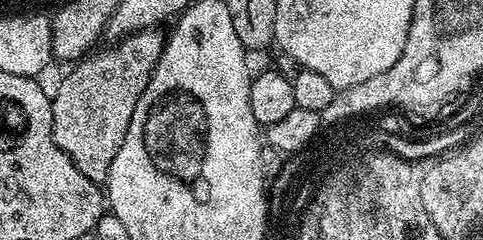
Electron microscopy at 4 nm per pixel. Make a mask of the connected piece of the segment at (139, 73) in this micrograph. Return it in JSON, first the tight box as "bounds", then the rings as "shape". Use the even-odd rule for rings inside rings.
{"bounds":[51,28,166,185],"shape":[[[157,28],[134,32],[116,46],[105,46],[109,48],[76,61],[62,78],[57,93],[52,93],[51,130],[55,142],[59,150],[75,162],[79,174],[87,174],[91,182],[104,185],[108,181],[111,162],[115,162],[115,154],[119,154],[123,138],[127,138],[131,114],[135,114],[135,106],[147,90],[147,82],[151,82],[166,39],[166,33]]]}

